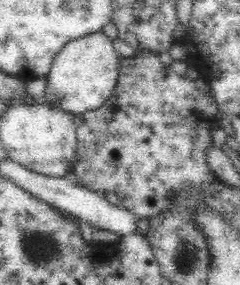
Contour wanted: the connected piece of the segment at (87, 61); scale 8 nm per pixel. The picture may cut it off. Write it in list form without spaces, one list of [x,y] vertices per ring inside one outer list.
[[[103,31],[67,42],[53,57],[50,71],[45,76],[46,89],[42,101],[72,115],[99,108],[108,101],[116,85],[118,58],[112,40]]]

